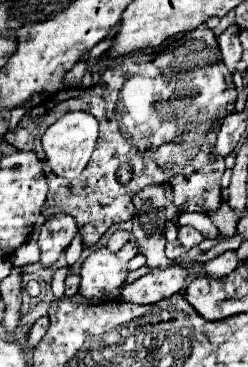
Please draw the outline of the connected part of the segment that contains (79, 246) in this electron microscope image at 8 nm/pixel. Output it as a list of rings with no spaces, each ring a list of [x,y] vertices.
[[[79,234],[73,238],[73,244],[67,248],[67,252],[65,252],[65,258],[67,258],[67,266],[73,266],[77,260],[79,260],[79,256],[81,256],[81,252],[83,252],[83,242],[81,242],[81,238],[79,238]]]

